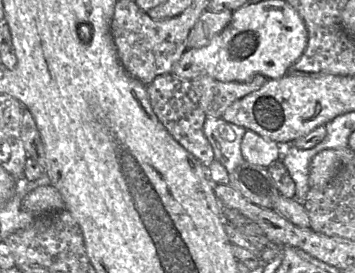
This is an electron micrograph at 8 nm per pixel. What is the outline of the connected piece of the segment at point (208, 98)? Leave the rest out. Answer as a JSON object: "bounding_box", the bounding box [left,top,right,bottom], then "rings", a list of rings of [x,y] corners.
{"bounding_box":[191,75,266,118],"rings":[[[203,75],[191,82],[206,115],[221,118],[233,102],[258,90],[266,80],[265,76],[256,75],[244,82],[222,82]]]}

